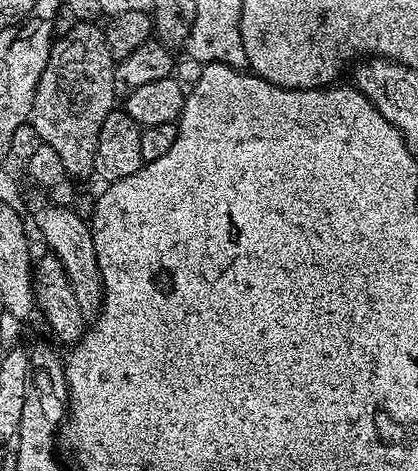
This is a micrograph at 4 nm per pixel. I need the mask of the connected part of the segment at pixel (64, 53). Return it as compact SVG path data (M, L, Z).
M76 22L65 37L54 39L45 72L41 72L29 123L41 142L61 156L65 172L72 179L92 177L101 124L117 106L115 64L106 33L96 23Z

